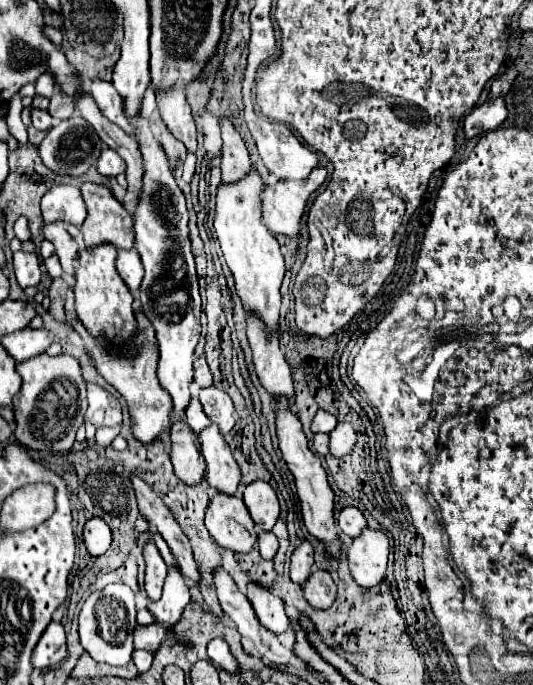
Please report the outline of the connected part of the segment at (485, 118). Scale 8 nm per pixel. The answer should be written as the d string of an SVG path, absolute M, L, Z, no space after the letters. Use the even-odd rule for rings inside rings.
M489 98L485 104L481 104L479 108L473 108L463 122L465 128L465 136L473 138L479 134L485 134L489 130L495 130L497 126L501 126L501 122L507 118L507 108L505 108L505 100L503 98Z

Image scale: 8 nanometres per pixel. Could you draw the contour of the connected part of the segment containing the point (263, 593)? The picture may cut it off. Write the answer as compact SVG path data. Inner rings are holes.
M249 582L247 584L247 598L253 604L253 610L259 618L259 622L275 632L281 634L289 628L289 618L285 614L285 606L283 600L275 594L271 594L271 590L259 582Z

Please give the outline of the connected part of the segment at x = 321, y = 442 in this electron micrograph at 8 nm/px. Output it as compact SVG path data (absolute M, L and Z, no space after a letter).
M315 434L313 438L313 448L319 456L325 456L329 452L329 436L327 434Z

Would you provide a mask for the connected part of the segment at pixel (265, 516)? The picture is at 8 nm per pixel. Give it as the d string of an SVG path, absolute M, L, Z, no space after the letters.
M257 480L247 484L243 490L243 500L251 518L257 526L261 526L261 530L271 530L275 526L279 518L279 502L275 490L267 482Z

